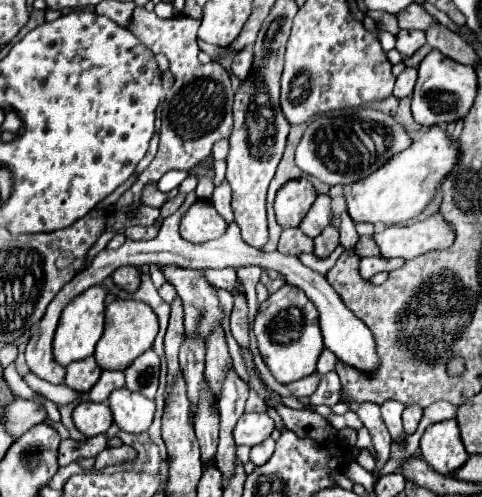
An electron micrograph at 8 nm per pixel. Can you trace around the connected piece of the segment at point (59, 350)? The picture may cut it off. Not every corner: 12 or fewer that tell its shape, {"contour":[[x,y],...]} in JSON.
{"contour":[[96,284],[64,310],[54,336],[58,364],[88,358],[104,330]]}

